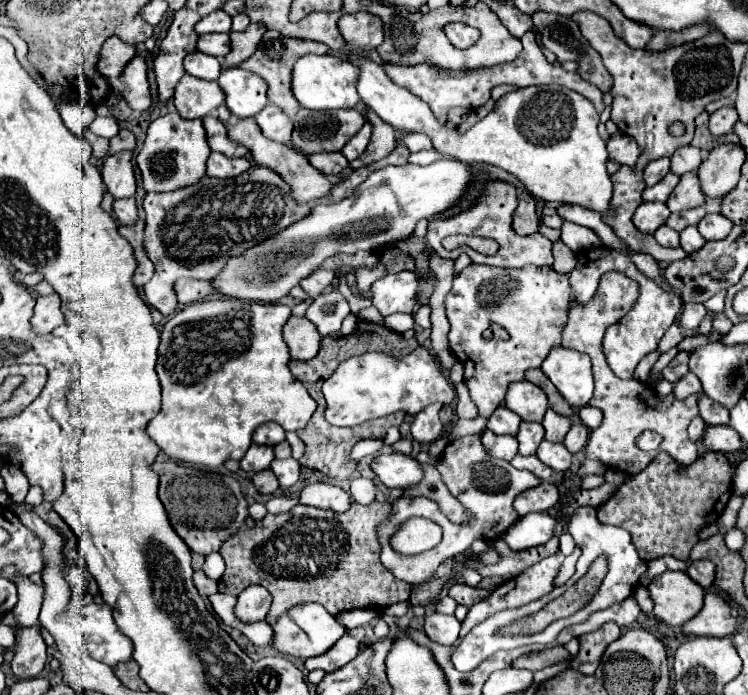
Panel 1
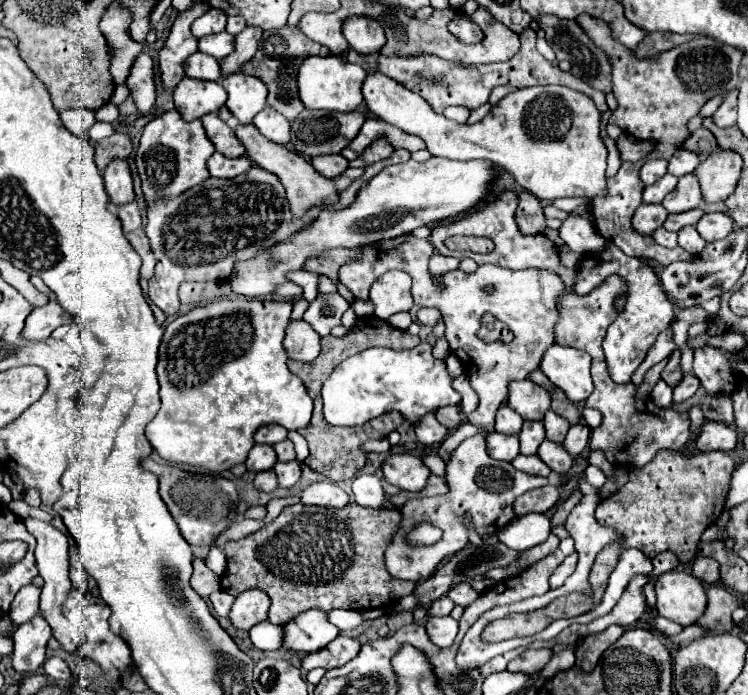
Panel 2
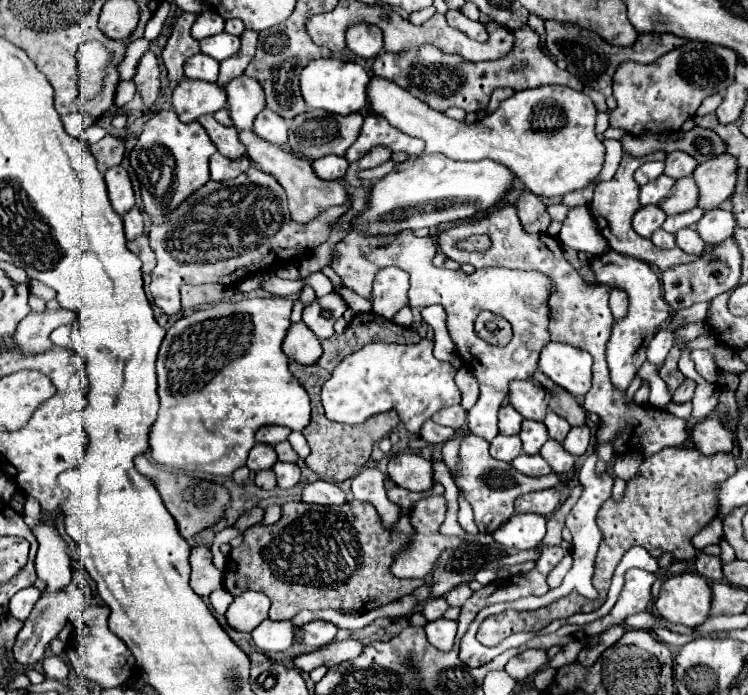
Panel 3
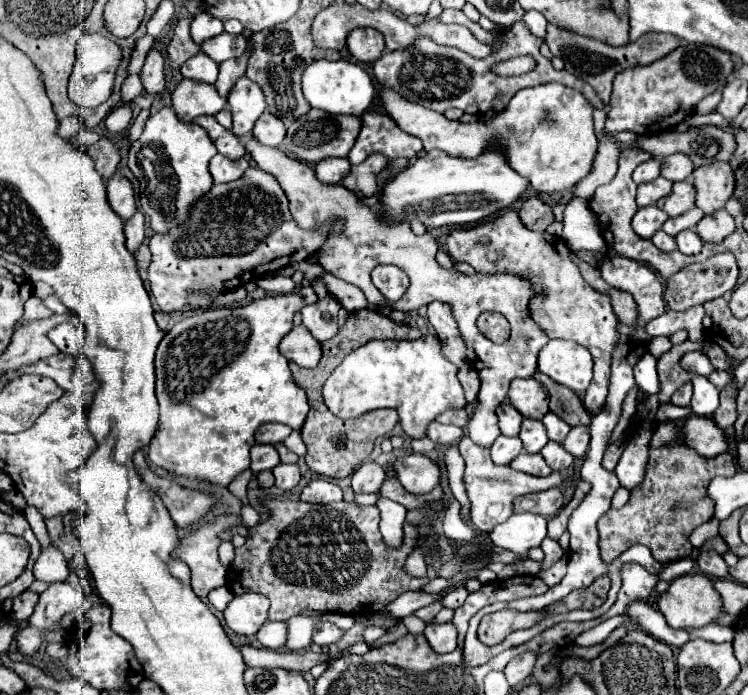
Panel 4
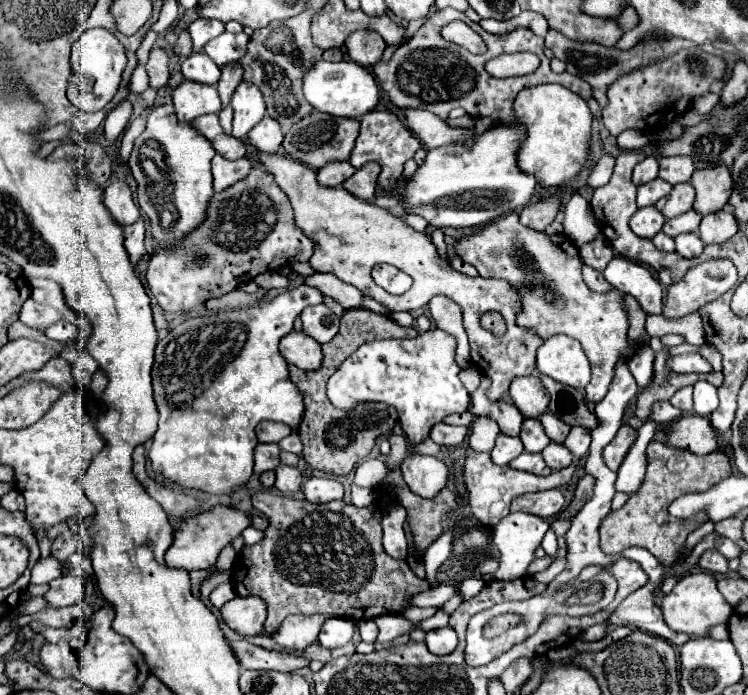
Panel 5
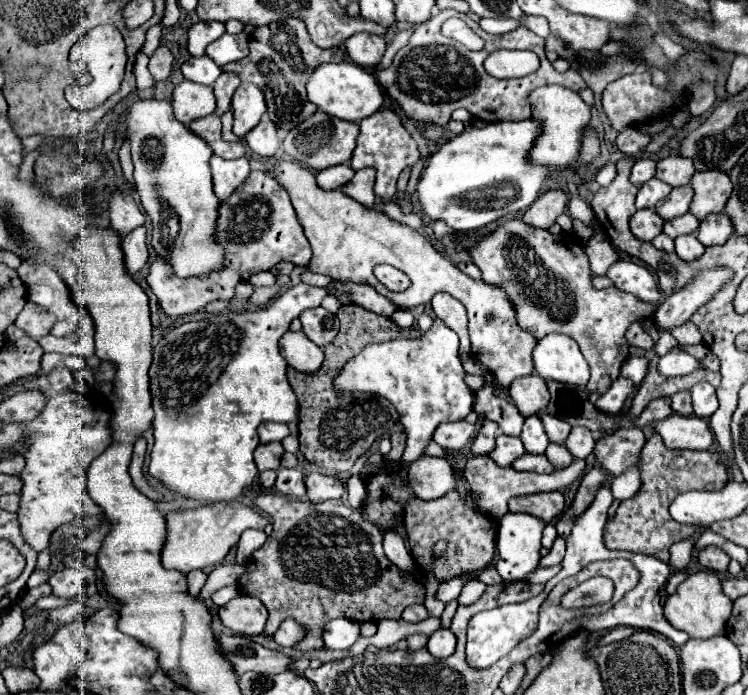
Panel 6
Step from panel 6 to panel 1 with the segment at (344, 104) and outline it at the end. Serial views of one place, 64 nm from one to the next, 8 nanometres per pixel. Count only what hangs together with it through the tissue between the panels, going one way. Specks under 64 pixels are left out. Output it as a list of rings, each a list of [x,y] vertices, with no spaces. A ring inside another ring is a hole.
[[[306,54],[300,56],[292,70],[292,94],[302,108],[308,110],[332,110],[332,108],[354,108],[360,100],[356,92],[356,68],[338,56]]]

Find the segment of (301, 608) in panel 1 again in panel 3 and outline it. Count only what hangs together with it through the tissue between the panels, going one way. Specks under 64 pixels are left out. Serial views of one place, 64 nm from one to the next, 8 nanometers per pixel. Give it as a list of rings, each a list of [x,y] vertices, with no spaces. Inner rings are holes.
[[[312,620],[300,626],[300,644],[308,648],[320,648],[334,640],[338,628],[324,620]]]

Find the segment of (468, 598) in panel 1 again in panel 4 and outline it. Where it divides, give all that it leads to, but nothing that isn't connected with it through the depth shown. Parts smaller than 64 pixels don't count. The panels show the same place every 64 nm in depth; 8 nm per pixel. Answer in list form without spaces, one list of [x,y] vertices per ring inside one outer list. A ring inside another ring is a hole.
[[[460,584],[460,586],[456,586],[456,588],[452,588],[444,598],[442,598],[442,604],[446,606],[446,608],[452,608],[452,610],[456,610],[456,608],[460,608],[462,604],[464,604],[464,600],[468,598],[468,590]]]

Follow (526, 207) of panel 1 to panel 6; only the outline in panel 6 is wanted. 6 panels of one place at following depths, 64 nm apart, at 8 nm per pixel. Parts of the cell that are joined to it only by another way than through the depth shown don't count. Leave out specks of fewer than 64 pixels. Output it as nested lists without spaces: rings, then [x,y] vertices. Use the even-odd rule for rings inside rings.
[[[550,190],[542,194],[532,206],[528,206],[522,220],[534,228],[550,228],[554,220],[566,210],[566,202],[568,196],[562,190]]]

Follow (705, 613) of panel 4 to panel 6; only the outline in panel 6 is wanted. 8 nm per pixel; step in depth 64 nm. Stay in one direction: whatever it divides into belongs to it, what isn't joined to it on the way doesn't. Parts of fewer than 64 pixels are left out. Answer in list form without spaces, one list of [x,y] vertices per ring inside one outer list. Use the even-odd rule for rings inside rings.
[[[702,570],[696,574],[690,574],[678,590],[668,596],[664,602],[664,616],[666,620],[676,628],[690,634],[690,638],[712,638],[724,630],[724,624],[728,622],[728,616],[732,612],[732,600],[724,596],[720,580],[714,572]]]

